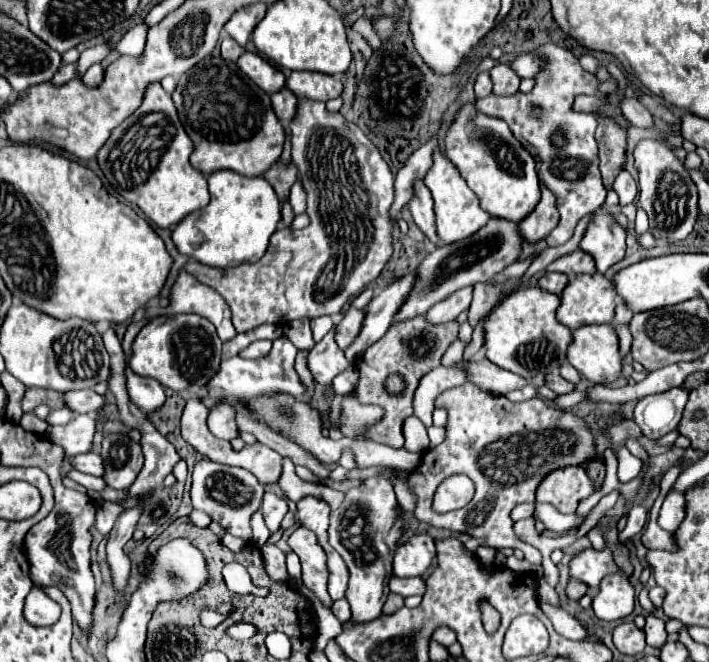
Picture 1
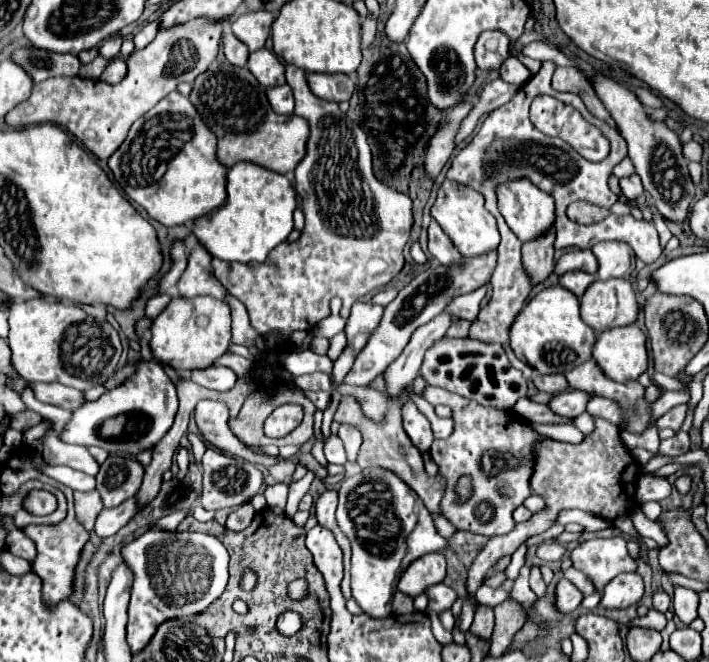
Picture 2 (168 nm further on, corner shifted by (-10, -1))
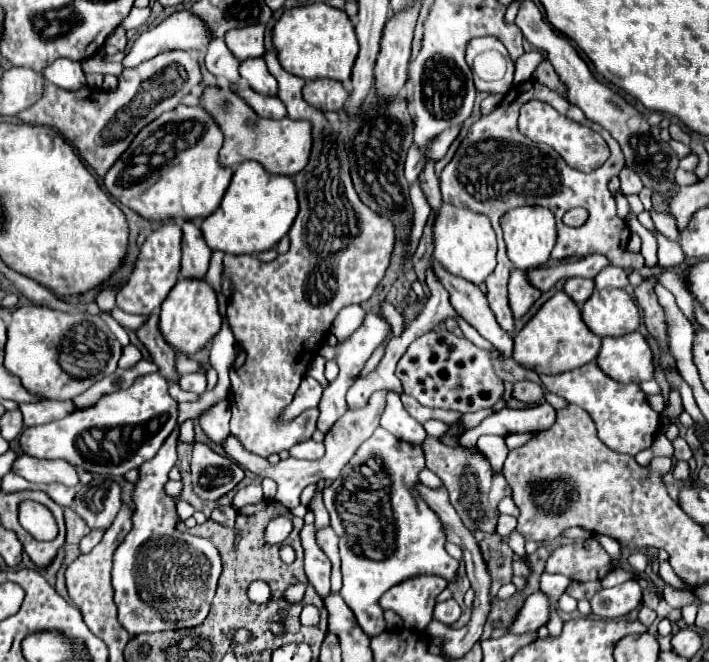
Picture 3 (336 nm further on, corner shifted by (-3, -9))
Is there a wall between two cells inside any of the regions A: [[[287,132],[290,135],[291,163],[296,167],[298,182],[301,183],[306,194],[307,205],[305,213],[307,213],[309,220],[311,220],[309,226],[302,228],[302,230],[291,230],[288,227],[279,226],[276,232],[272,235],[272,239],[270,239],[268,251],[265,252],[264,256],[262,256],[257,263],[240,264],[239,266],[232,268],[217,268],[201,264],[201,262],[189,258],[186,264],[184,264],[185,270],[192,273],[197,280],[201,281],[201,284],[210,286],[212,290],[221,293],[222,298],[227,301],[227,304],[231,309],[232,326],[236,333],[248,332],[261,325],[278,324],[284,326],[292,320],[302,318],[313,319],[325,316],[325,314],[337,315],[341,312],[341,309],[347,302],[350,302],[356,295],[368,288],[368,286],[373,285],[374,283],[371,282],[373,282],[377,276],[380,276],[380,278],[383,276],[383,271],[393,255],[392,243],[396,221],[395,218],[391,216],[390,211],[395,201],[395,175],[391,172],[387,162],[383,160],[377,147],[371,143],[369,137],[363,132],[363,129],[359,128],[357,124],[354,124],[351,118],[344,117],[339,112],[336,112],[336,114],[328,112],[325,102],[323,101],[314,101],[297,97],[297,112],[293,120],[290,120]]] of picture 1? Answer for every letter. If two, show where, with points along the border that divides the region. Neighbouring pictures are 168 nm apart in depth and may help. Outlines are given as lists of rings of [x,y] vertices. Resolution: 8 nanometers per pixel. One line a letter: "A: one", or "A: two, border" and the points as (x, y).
A: one

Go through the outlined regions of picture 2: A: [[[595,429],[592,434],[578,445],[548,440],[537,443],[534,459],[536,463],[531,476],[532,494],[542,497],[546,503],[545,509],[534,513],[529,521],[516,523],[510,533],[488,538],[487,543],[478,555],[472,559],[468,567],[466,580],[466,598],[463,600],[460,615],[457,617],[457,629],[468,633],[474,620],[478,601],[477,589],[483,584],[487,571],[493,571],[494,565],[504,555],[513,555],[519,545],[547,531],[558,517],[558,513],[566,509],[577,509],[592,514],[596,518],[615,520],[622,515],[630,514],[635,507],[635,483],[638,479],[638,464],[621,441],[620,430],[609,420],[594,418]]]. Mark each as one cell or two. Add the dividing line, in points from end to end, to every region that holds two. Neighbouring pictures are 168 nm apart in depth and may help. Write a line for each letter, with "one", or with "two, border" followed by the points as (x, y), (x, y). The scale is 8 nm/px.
A: one

